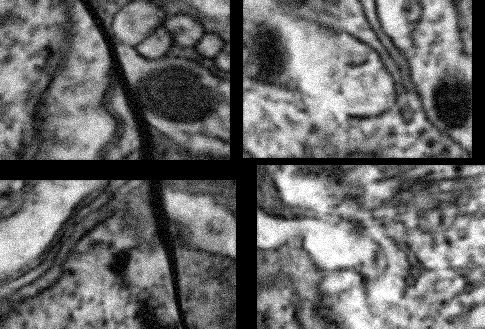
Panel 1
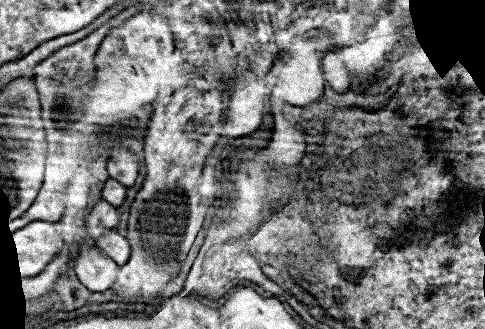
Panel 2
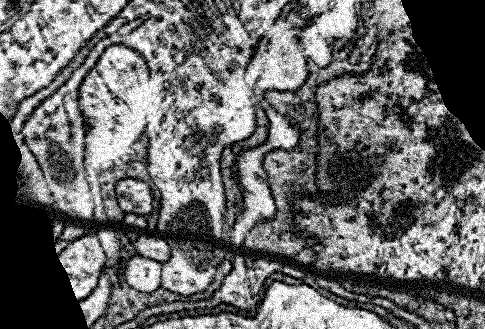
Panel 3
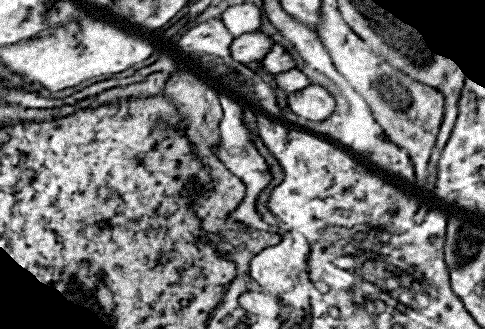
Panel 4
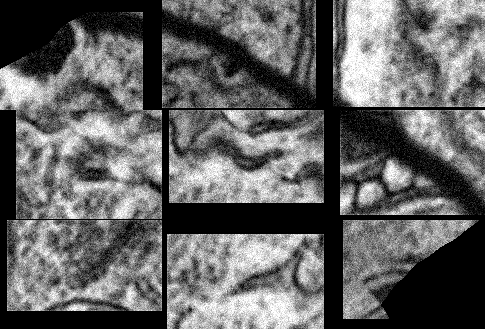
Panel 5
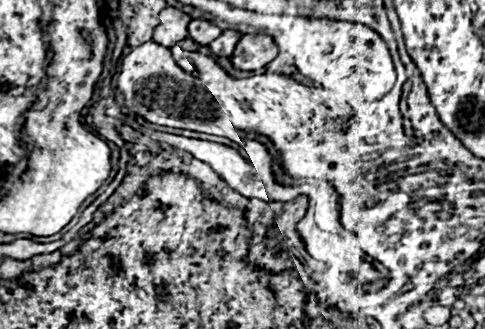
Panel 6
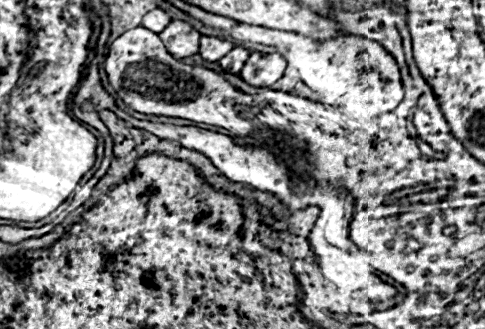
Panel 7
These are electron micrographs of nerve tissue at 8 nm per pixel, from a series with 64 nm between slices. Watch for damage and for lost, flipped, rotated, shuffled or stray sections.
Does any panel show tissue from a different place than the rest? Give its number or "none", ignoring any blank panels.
none

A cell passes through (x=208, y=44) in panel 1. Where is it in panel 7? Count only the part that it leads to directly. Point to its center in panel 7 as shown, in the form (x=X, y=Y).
(x=234, y=62)

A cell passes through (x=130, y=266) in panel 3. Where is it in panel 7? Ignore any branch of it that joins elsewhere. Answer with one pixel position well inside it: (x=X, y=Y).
(x=156, y=21)

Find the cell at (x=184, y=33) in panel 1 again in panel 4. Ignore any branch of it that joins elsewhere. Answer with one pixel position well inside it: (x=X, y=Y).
(x=277, y=61)

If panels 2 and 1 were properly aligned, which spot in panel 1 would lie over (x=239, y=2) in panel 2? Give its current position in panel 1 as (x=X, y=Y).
(x=418, y=191)

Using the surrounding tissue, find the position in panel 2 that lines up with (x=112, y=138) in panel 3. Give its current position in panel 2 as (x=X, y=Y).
(x=119, y=98)

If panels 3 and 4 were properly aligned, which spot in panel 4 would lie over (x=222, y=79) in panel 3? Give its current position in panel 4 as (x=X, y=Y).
(x=322, y=225)

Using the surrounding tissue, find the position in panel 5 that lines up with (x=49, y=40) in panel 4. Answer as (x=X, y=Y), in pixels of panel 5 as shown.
(x=392, y=8)

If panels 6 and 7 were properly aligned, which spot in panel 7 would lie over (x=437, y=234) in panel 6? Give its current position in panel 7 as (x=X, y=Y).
(x=446, y=248)

